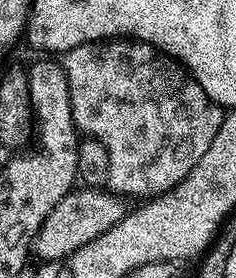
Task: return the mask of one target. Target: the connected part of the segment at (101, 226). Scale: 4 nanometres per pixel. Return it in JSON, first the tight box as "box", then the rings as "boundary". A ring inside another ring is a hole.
{"box":[34,190,126,262],"boundary":[[[73,190],[62,197],[58,206],[50,210],[46,222],[38,230],[34,241],[34,252],[44,262],[65,260],[74,250],[86,246],[86,242],[94,242],[102,234],[117,224],[126,215],[125,201],[108,190]]]}

